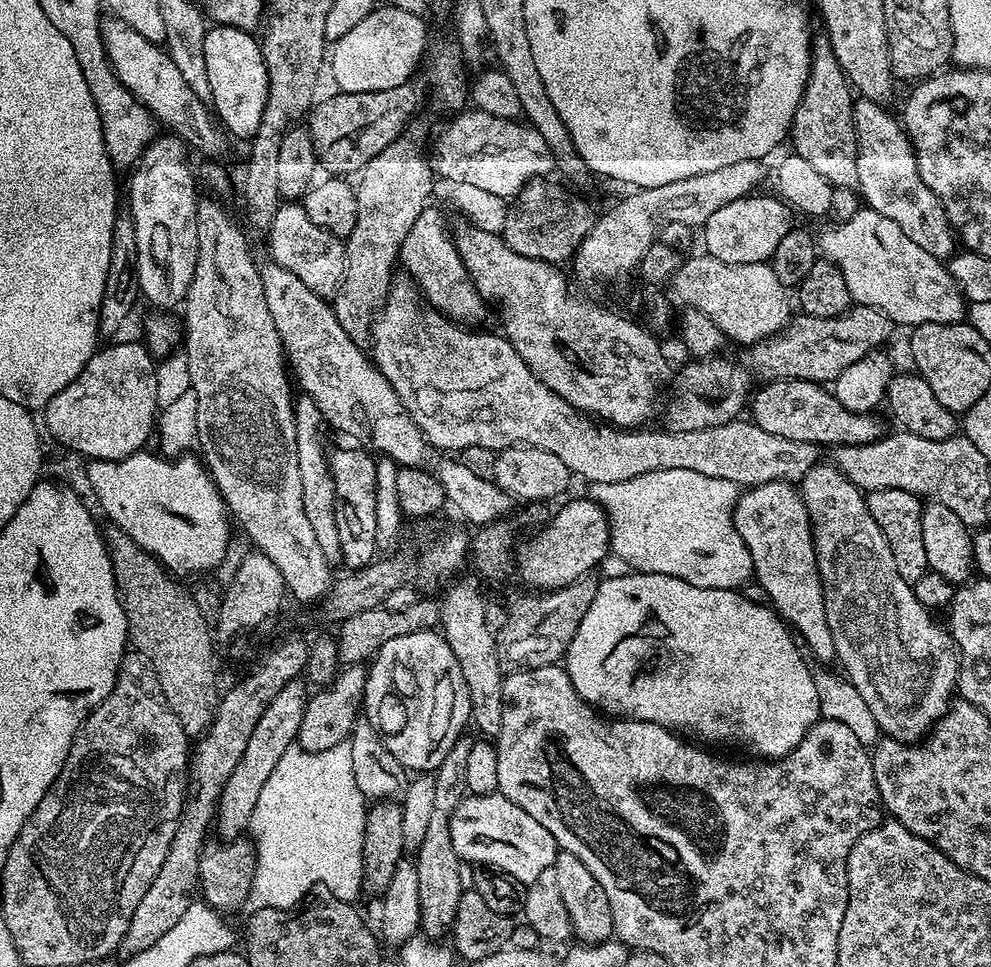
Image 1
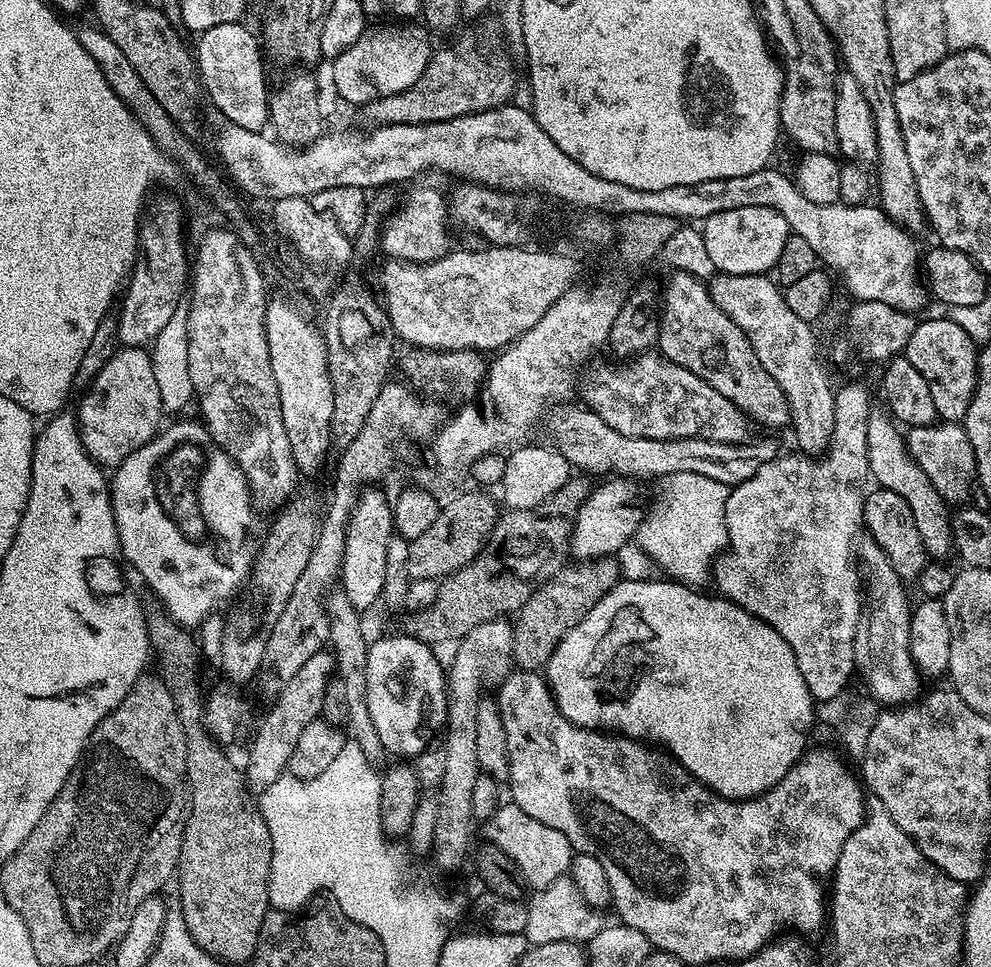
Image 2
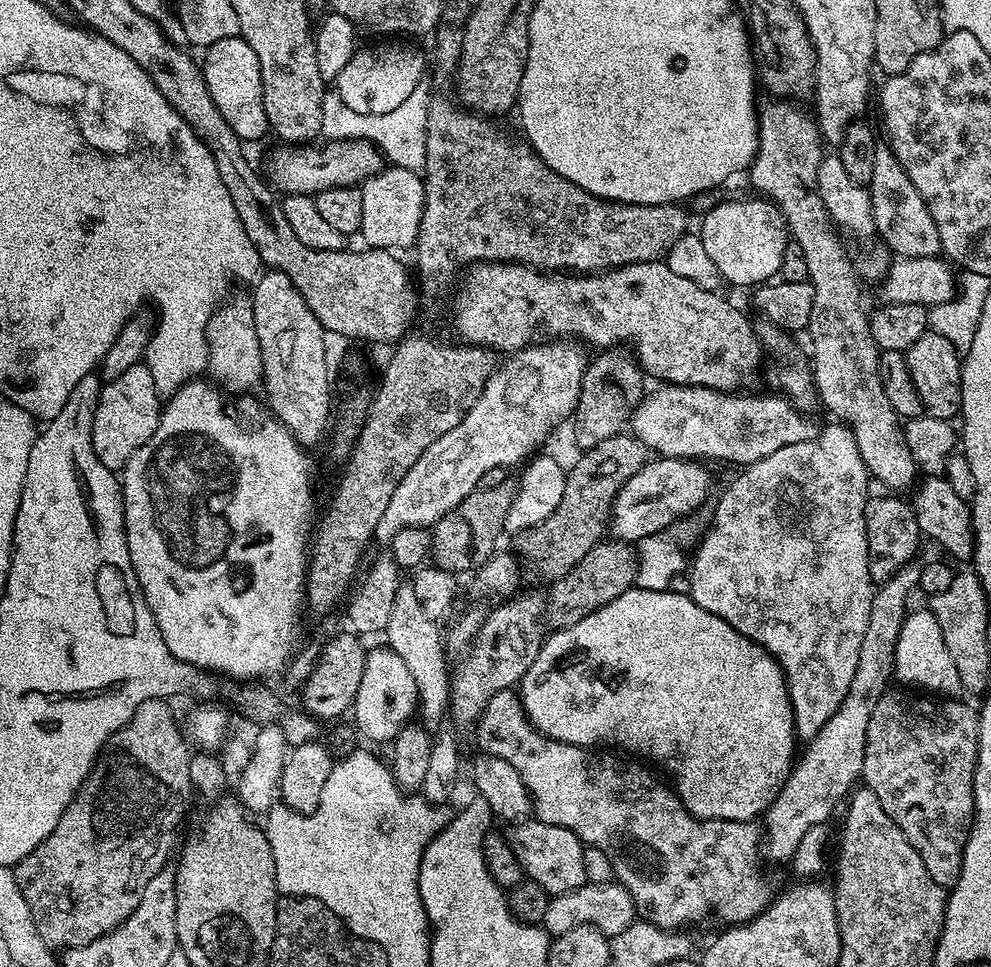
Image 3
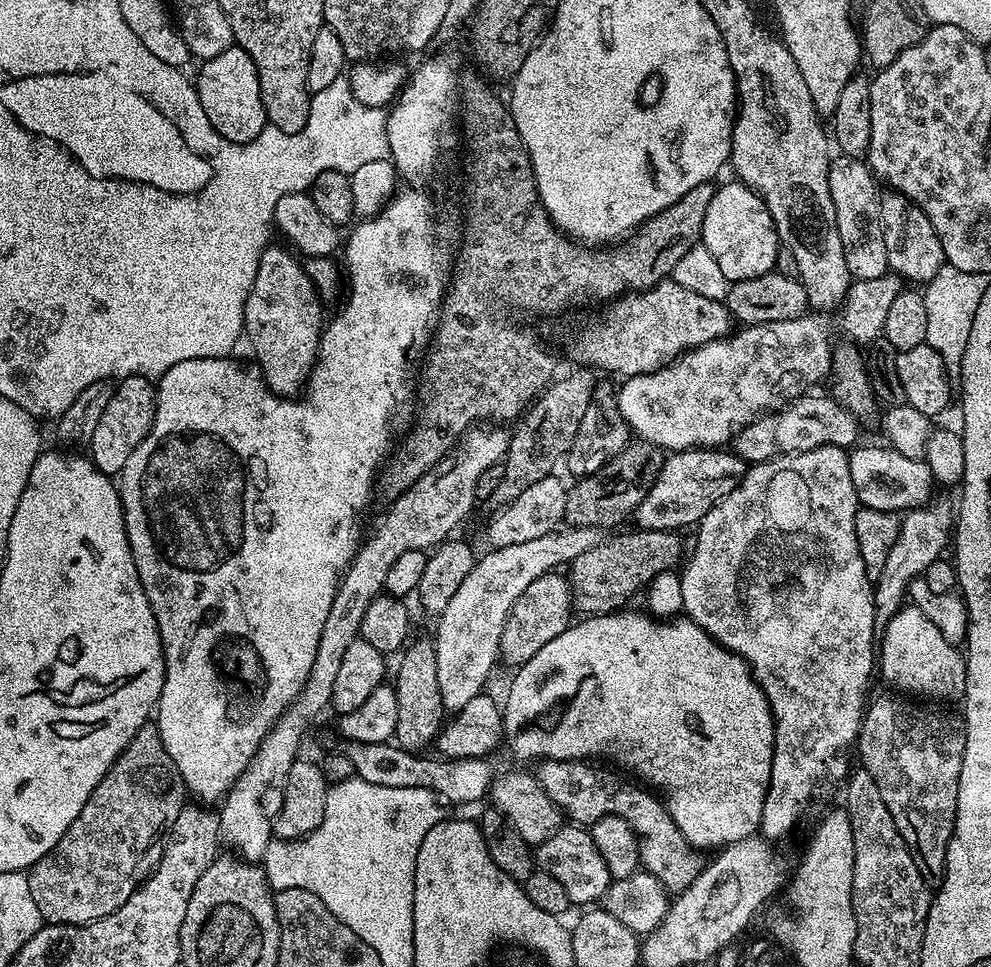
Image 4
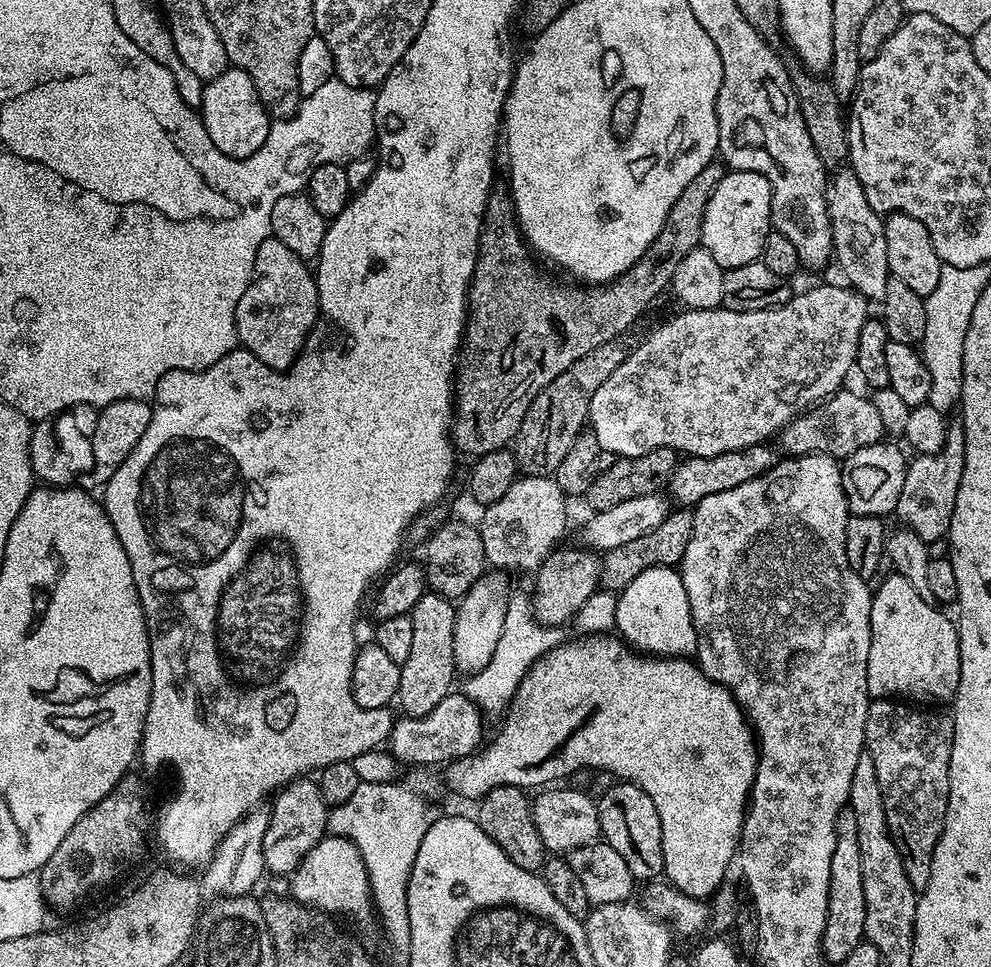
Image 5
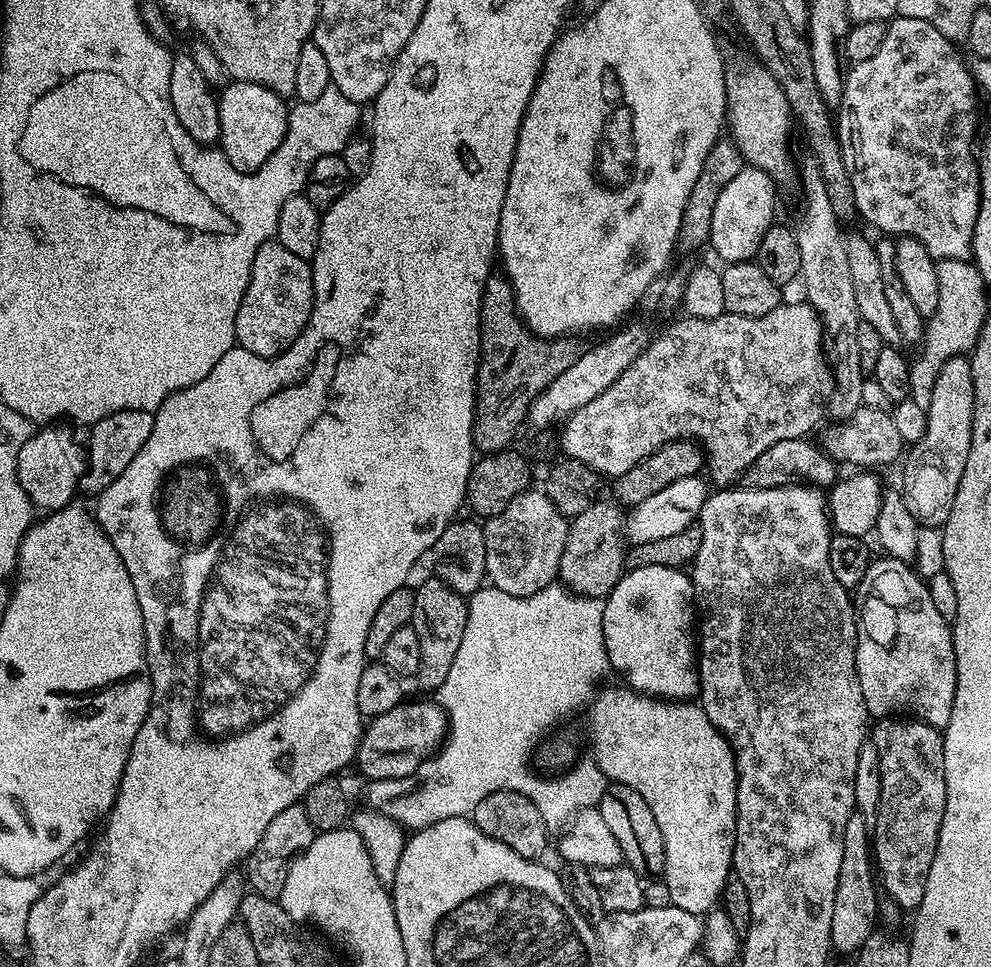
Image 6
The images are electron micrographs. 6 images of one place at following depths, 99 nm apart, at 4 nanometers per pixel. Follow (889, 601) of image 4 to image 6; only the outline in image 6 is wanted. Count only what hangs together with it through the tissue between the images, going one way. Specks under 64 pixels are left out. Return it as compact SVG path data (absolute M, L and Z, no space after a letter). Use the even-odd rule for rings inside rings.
M967 355L950 358L938 370L938 378L934 378L930 394L927 416L925 433L920 441L907 449L902 460L902 495L906 510L910 510L917 525L940 528L950 518L950 510L954 510L958 482L962 482L962 470L966 470L966 458L970 458L974 422L974 382L972 362Z

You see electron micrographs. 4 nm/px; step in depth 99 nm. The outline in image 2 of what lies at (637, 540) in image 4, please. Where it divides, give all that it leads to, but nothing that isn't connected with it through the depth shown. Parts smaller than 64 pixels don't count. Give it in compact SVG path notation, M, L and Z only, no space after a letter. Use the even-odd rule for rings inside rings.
M611 556L572 562L551 576L520 607L515 617L512 629L512 658L515 667L520 670L543 669L550 654L554 654L558 642L562 642L568 631L578 626L578 622L582 622L582 618L586 618L586 614L590 614L590 610L594 610L600 599L621 579L619 563Z

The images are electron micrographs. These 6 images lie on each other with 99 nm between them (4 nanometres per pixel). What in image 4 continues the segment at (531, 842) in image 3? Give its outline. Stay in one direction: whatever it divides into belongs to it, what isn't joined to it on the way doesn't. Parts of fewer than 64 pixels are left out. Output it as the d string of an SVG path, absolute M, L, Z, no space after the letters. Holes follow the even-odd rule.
M561 826L550 838L535 845L534 860L543 871L549 872L558 878L558 882L562 882L562 886L566 886L568 899L573 905L592 906L603 901L613 881L602 854L598 854L598 846L594 844L591 831L584 826Z

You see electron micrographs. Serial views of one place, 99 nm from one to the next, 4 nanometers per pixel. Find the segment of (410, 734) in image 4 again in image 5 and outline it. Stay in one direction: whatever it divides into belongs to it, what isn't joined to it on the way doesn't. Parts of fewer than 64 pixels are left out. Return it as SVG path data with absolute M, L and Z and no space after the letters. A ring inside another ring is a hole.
M425 591L422 598L412 607L411 617L414 638L410 645L410 658L400 665L400 681L396 700L405 717L425 716L453 691L452 676L456 668L454 660L454 636L457 605L447 596Z

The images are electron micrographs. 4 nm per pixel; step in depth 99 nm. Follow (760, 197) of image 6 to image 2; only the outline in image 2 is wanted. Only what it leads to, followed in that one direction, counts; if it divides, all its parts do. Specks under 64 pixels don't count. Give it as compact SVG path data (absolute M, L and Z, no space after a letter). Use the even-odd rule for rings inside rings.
M742 206L742 210L722 210L722 214L714 214L703 221L702 231L706 238L706 251L710 253L717 273L726 276L742 274L762 276L771 273L782 255L782 246L786 246L786 238L790 234L786 218L782 218L778 210L770 210L766 206Z

